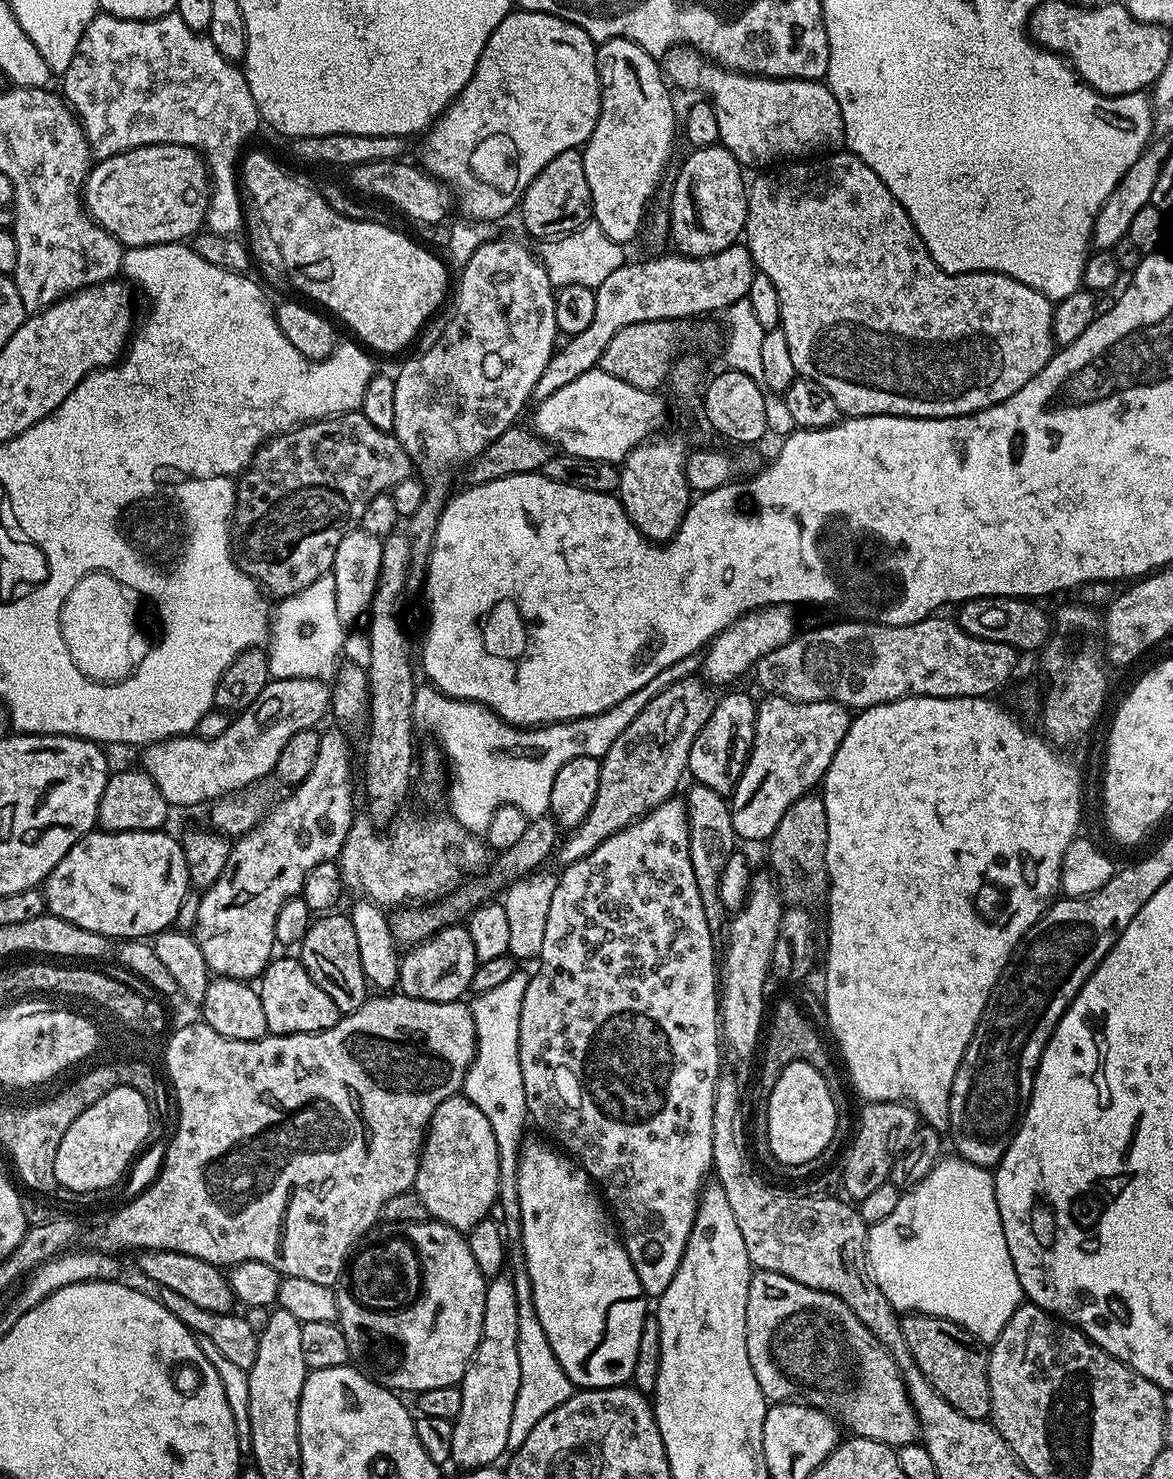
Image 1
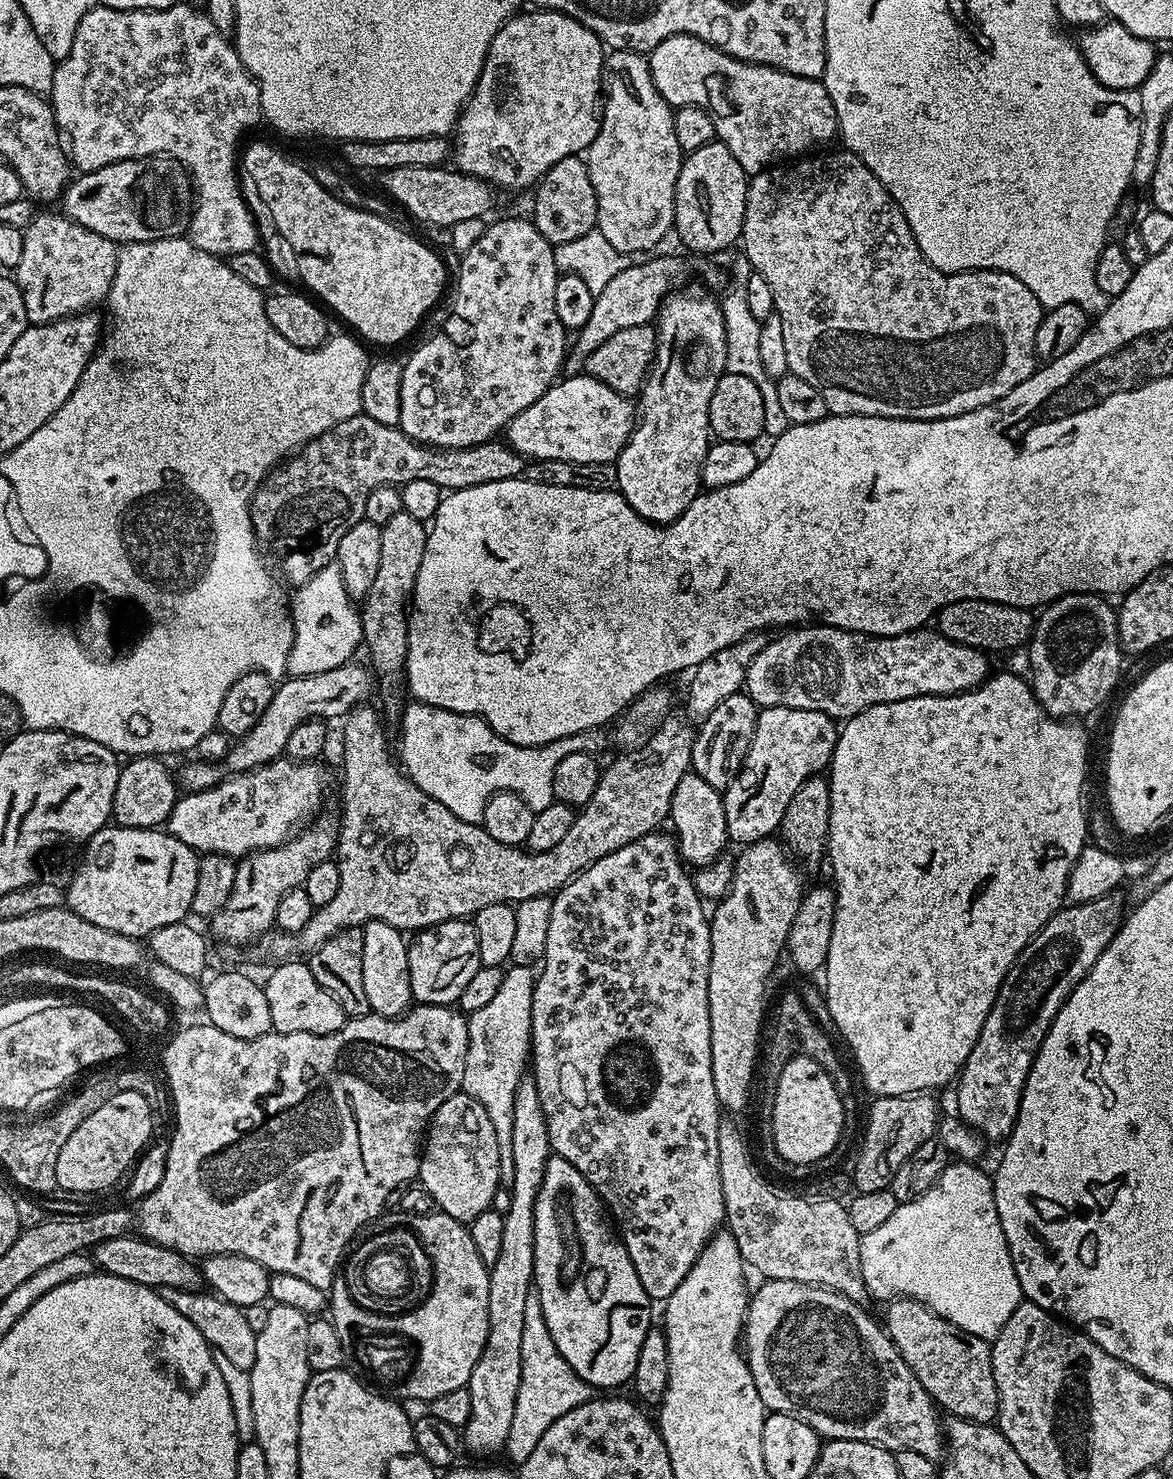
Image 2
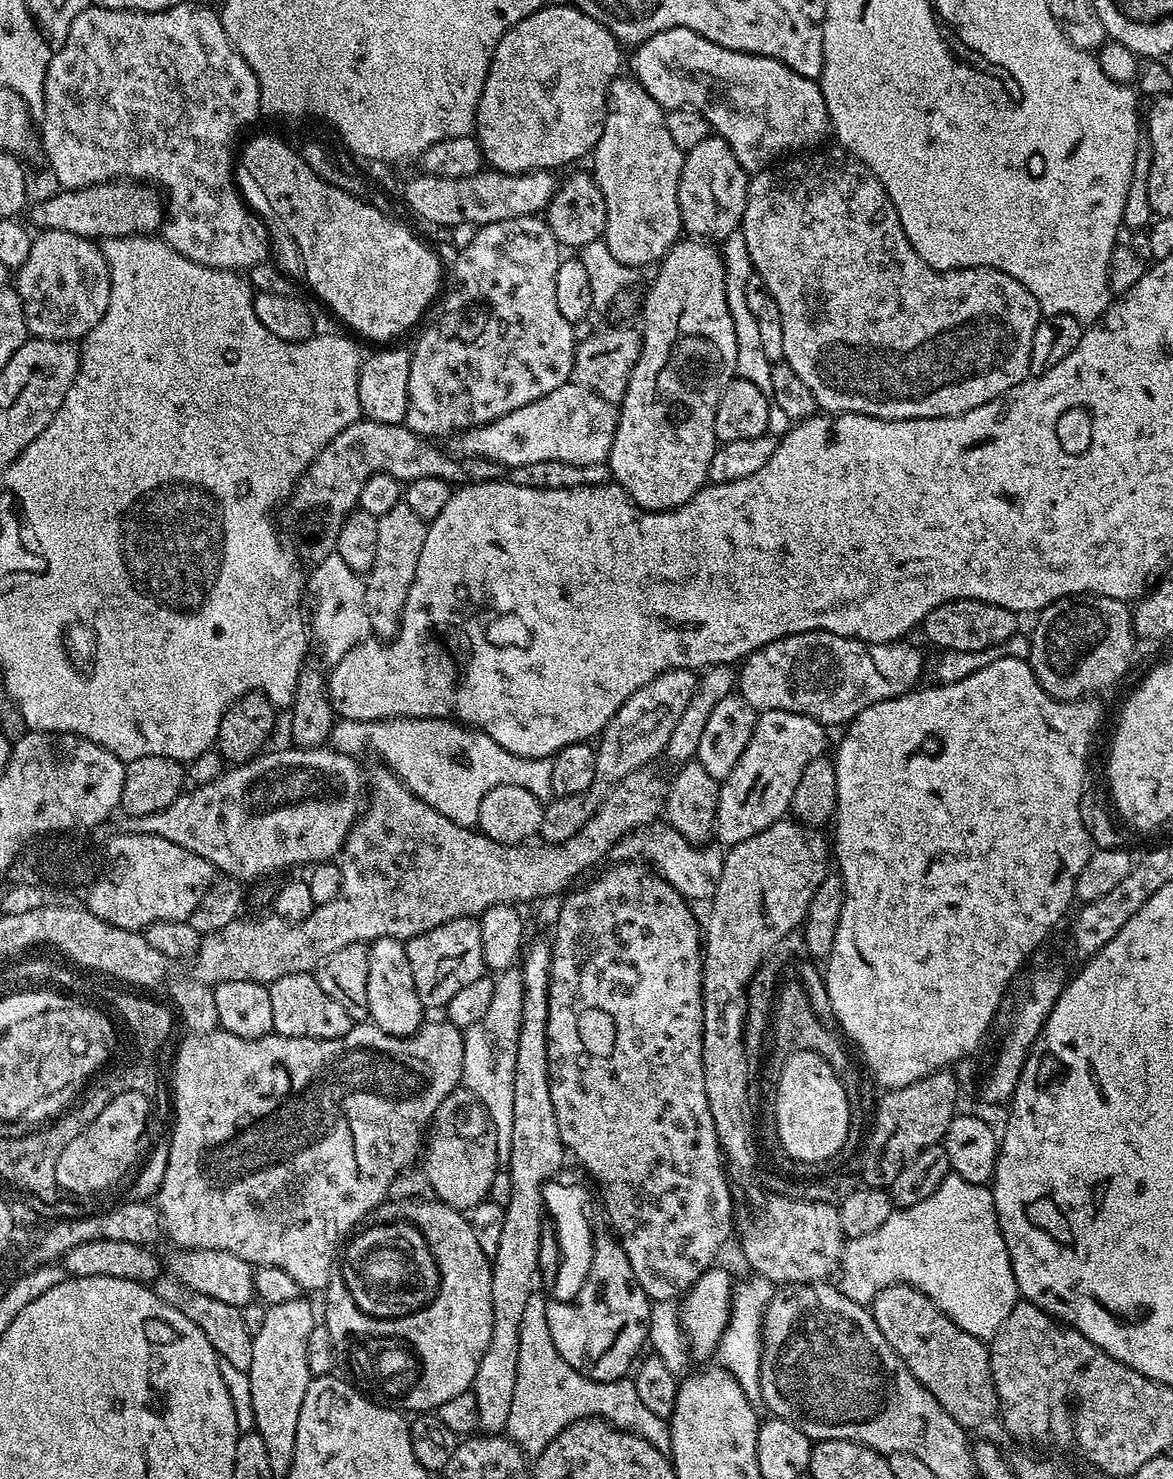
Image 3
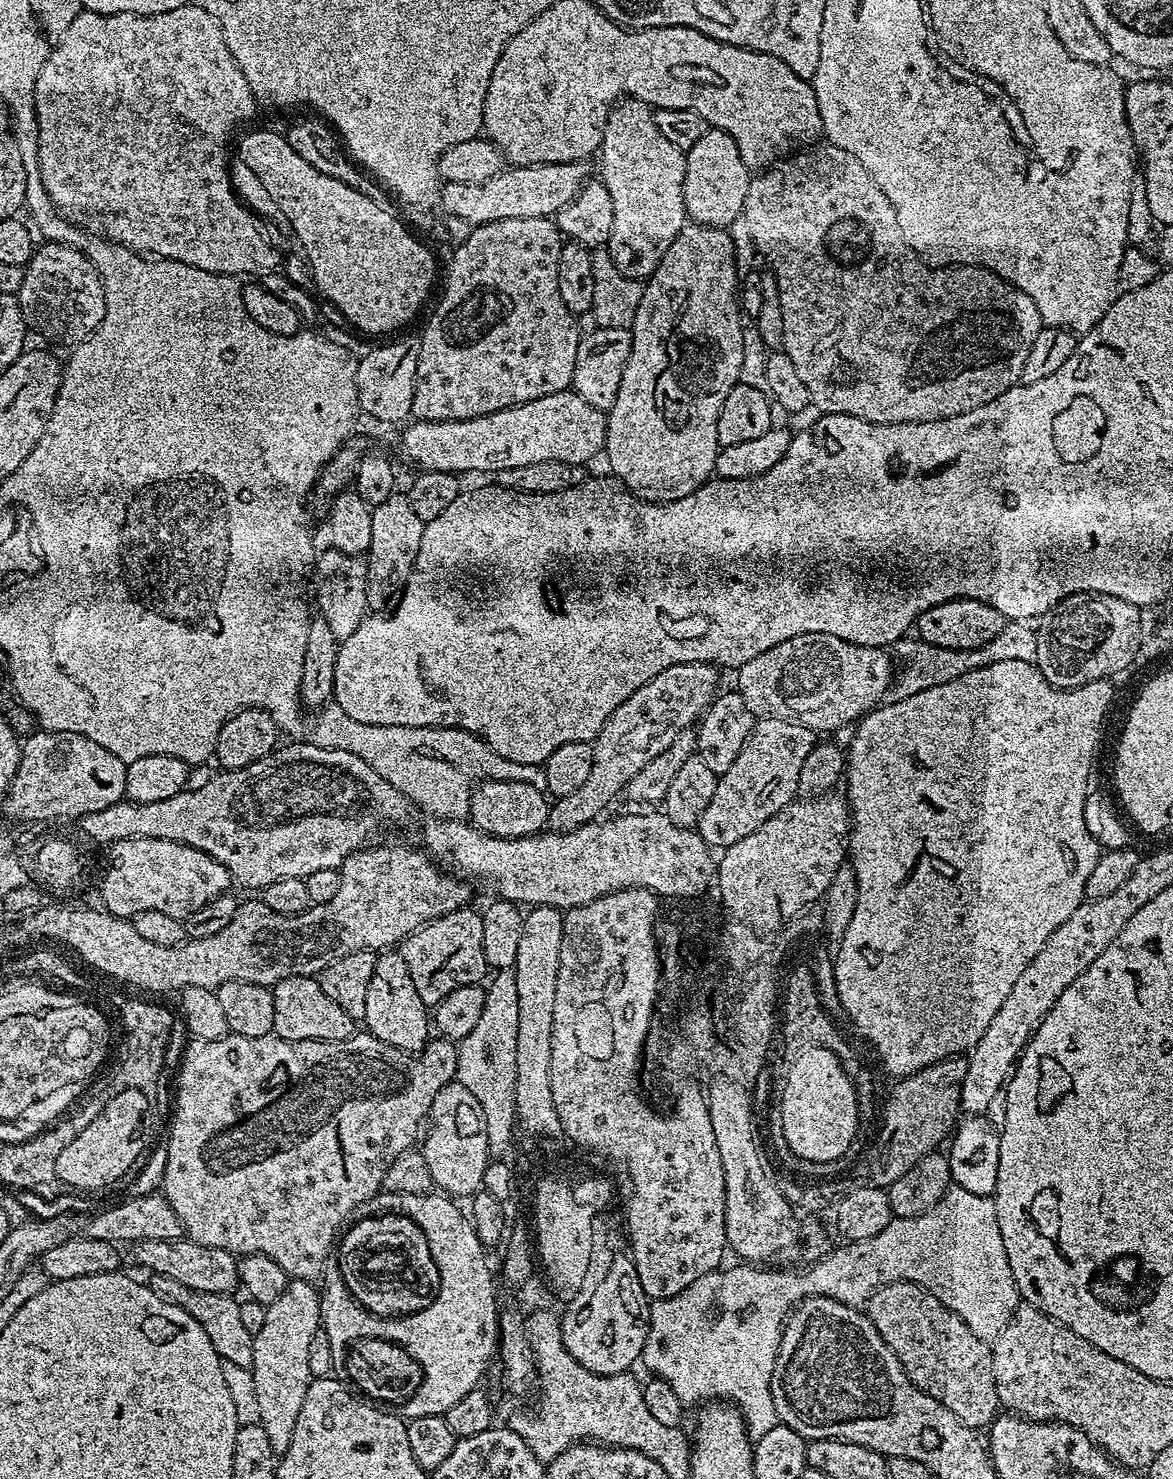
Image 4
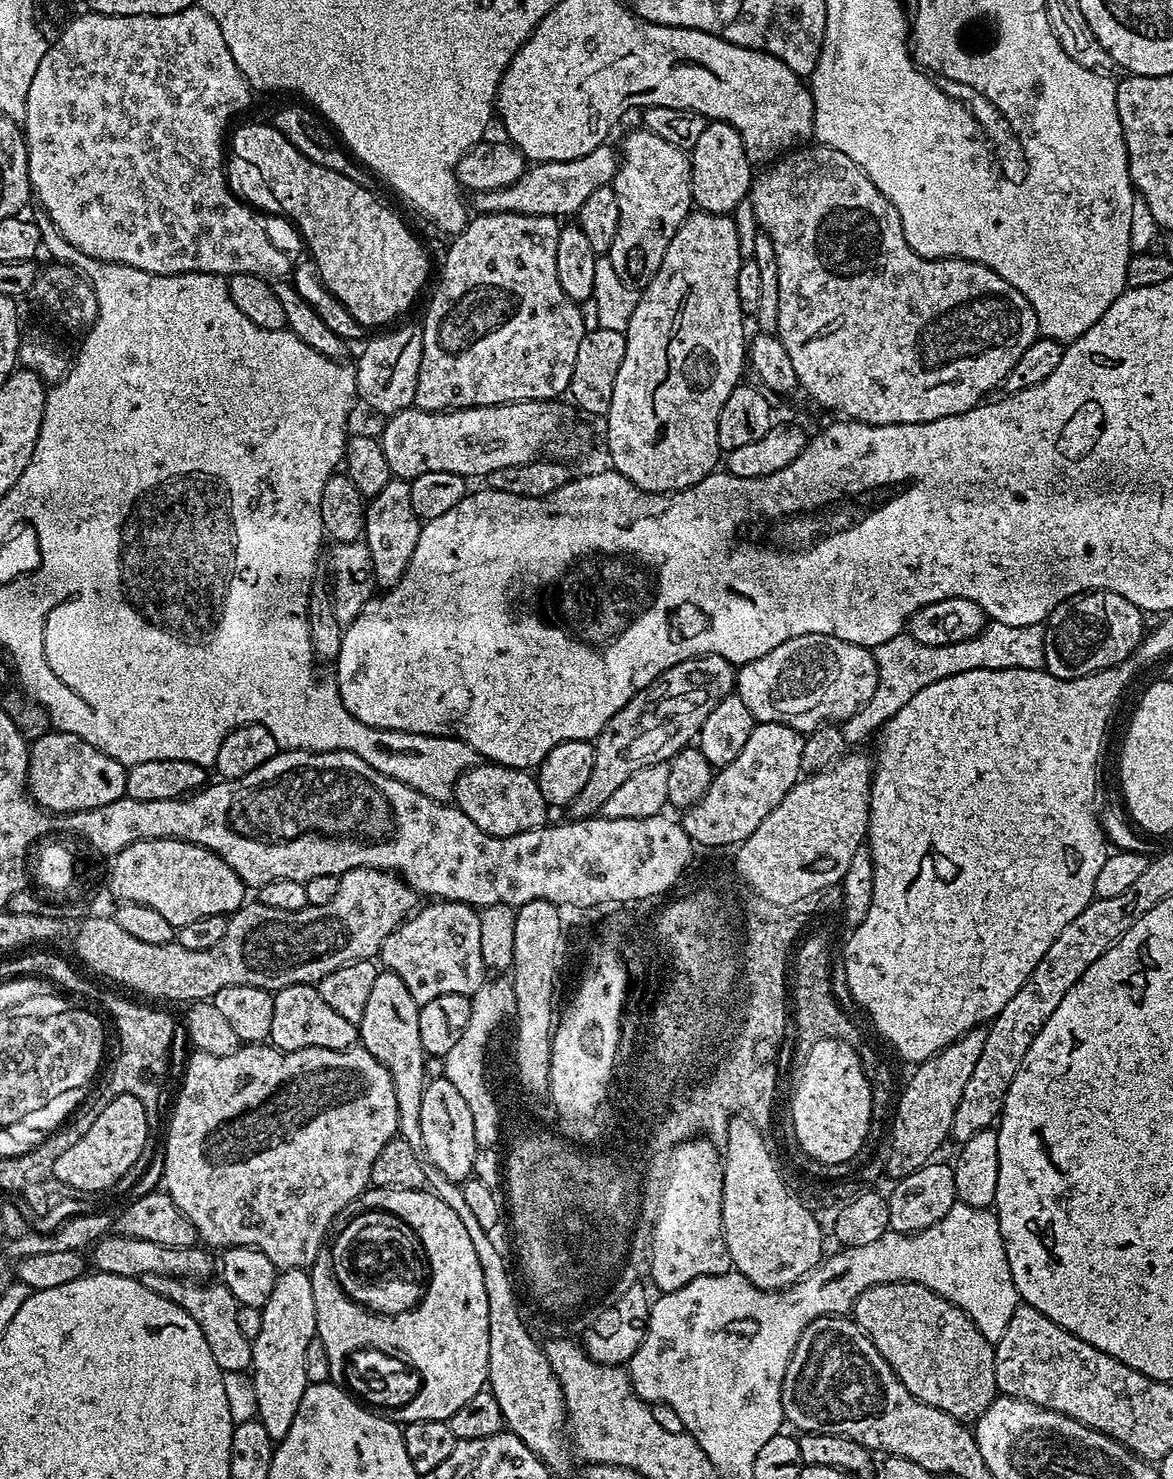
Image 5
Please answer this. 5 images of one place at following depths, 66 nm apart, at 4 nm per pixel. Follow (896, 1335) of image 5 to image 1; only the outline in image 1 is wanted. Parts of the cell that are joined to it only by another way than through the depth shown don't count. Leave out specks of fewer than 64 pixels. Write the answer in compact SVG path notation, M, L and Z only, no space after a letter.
M908 1314L900 1321L906 1346L918 1362L918 1370L926 1374L930 1386L954 1410L966 1414L966 1418L988 1420L990 1416L990 1382L988 1381L988 1353L985 1345L975 1340L965 1328L937 1316Z

